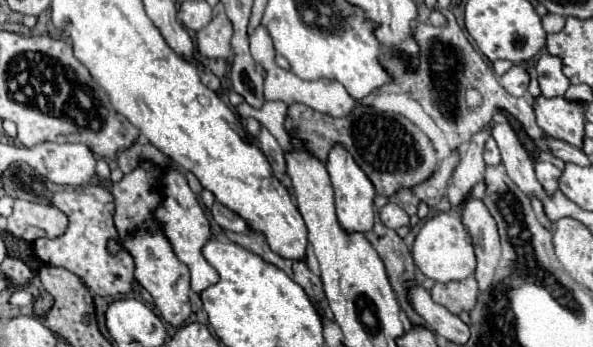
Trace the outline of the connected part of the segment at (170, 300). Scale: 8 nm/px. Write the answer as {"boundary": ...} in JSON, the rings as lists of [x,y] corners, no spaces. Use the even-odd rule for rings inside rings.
{"boundary":[[[141,162],[137,170],[131,174],[125,174],[121,182],[111,186],[111,192],[115,196],[115,226],[123,238],[125,248],[135,258],[135,278],[137,282],[155,298],[155,306],[165,322],[171,326],[181,326],[189,314],[189,268],[177,260],[173,254],[173,248],[169,246],[169,240],[163,236],[159,224],[153,220],[153,210],[159,206],[161,196],[153,190],[155,182],[159,178],[159,168],[155,168],[149,162]]]}

